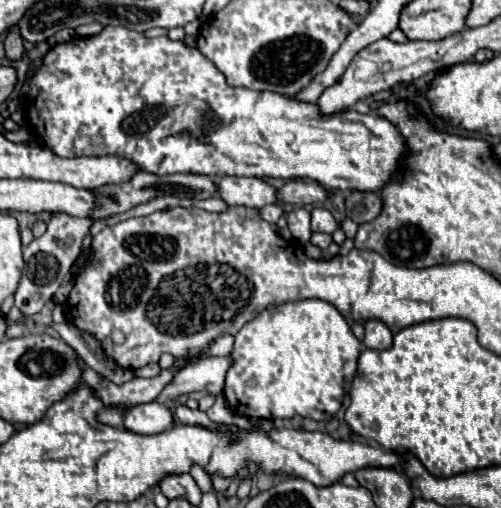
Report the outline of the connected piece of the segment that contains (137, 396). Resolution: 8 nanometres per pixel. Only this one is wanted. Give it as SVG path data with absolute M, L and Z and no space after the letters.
M178 360L176 368L164 370L156 378L134 378L126 384L114 384L110 380L98 376L92 368L88 368L82 362L82 368L84 368L82 378L84 378L84 384L96 392L96 396L102 400L104 406L122 406L122 408L130 410L138 404L152 402L164 390L164 386L174 378L174 374L184 366L186 366L186 360Z

